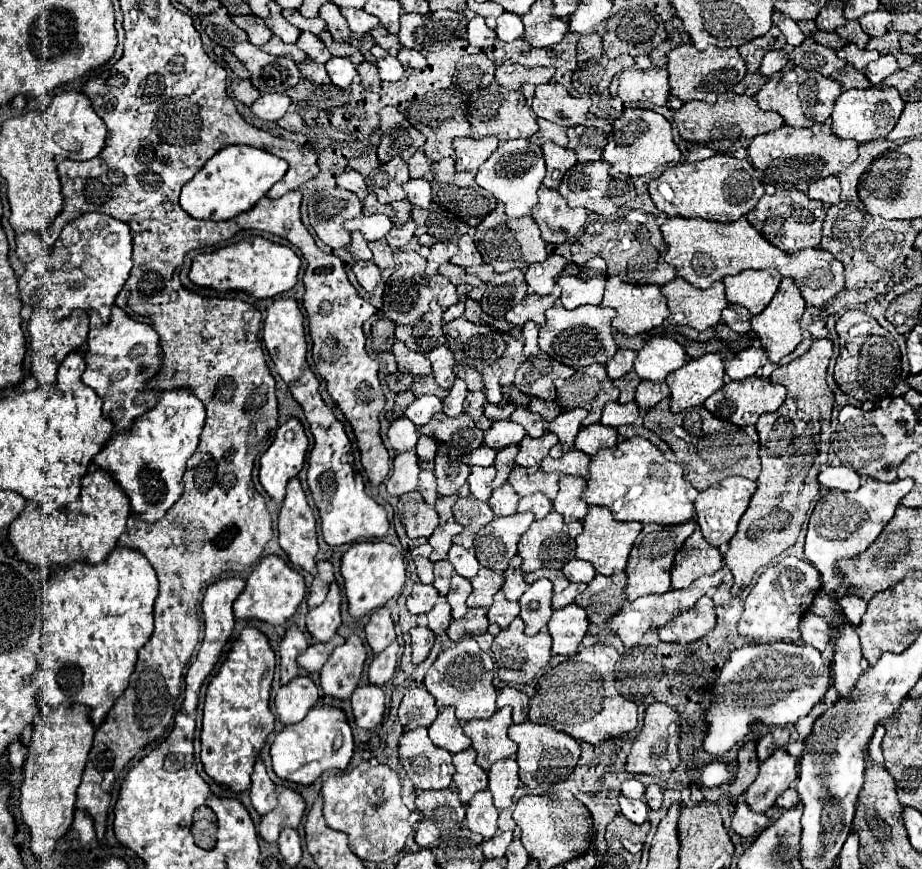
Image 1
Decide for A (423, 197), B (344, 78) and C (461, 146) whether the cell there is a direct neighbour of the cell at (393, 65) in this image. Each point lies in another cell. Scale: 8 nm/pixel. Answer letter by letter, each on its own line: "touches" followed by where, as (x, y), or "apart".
A: apart
B: apart
C: apart

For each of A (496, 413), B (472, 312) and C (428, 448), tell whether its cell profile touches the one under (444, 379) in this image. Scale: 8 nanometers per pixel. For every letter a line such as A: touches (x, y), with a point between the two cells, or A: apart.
A: apart
B: apart
C: apart

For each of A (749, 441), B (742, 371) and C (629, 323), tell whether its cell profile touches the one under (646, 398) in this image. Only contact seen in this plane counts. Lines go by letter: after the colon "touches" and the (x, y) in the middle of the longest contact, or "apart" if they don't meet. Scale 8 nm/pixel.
A: touches (658, 402)
B: apart
C: apart

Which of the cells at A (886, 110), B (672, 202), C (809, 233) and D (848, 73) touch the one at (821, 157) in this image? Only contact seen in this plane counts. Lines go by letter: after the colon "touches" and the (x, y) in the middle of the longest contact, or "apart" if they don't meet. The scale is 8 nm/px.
A: touches (839, 136)
B: touches (750, 163)
C: touches (792, 188)
D: apart

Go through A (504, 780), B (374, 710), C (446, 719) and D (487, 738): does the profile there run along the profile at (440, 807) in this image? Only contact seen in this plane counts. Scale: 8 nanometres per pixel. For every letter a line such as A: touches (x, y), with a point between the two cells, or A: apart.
A: apart
B: apart
C: apart
D: apart

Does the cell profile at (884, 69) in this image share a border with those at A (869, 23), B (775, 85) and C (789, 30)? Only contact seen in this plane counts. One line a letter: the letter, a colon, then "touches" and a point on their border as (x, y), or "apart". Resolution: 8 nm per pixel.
A: apart
B: apart
C: apart

